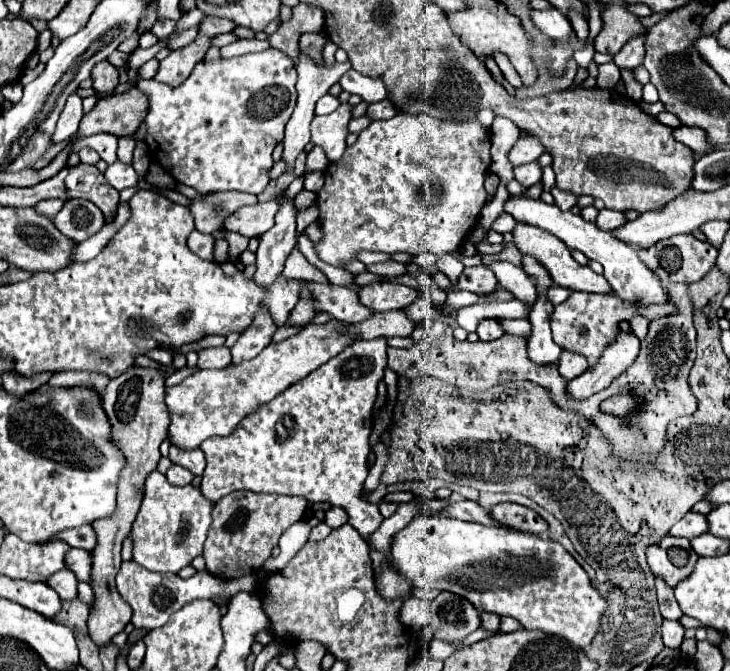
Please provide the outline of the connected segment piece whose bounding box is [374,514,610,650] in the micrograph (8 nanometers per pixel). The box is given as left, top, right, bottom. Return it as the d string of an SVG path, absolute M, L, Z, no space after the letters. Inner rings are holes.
M430 514L426 518L414 516L412 522L400 530L390 548L390 558L382 562L382 568L374 574L376 590L386 600L406 600L412 596L414 588L432 588L432 590L446 590L454 592L476 608L494 612L500 616L516 618L526 630L542 630L546 634L560 636L578 648L588 648L594 636L600 630L600 620L608 610L610 602L602 596L590 582L586 570L574 560L570 552L564 550L562 544L554 540L542 540L536 534L514 530L514 528L500 528L500 526L484 526L474 522L464 522L440 514Z

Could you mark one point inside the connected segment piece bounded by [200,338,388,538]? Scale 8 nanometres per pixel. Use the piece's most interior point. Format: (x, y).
(313, 440)

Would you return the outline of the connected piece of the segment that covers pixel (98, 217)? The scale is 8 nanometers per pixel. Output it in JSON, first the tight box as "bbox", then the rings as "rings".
{"bbox":[52,200,104,242],"rings":[[[68,200],[52,222],[68,238],[82,242],[104,226],[104,214],[90,200]]]}

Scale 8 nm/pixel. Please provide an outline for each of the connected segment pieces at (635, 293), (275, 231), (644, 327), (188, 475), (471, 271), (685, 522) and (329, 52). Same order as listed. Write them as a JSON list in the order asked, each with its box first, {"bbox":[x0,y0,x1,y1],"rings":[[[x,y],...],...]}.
[{"bbox":[504,196,666,304],"rings":[[[510,196],[504,204],[504,210],[518,222],[526,222],[538,226],[554,236],[558,236],[570,250],[584,252],[590,260],[598,260],[604,266],[604,278],[608,280],[612,292],[620,300],[630,300],[630,304],[662,304],[666,302],[666,290],[658,282],[658,278],[646,268],[646,264],[638,258],[636,250],[616,240],[608,232],[602,232],[594,222],[582,220],[572,212],[562,212],[558,206],[550,206],[542,200],[532,200],[526,196]]]},{"bbox":[256,190,298,284],"rings":[[[282,190],[276,196],[280,210],[276,214],[274,226],[260,236],[260,248],[256,252],[256,274],[258,284],[274,284],[274,276],[282,276],[284,262],[288,254],[296,248],[296,216],[298,208],[294,200]]]},{"bbox":[630,315,649,340],"rings":[[[638,315],[630,321],[630,326],[639,340],[644,340],[648,333],[649,321],[645,317]]]},{"bbox":[166,464,194,486],"rings":[[[172,464],[172,466],[168,468],[166,478],[168,478],[168,482],[174,484],[174,486],[188,486],[188,484],[194,480],[192,472],[186,470],[184,466],[178,466],[178,464]]]},{"bbox":[444,266,498,296],"rings":[[[476,266],[476,268],[464,268],[464,272],[460,274],[456,286],[450,286],[448,290],[444,290],[446,294],[452,292],[454,288],[458,290],[468,290],[474,292],[478,296],[486,296],[490,292],[494,292],[494,288],[498,288],[498,278],[494,276],[492,270],[484,268],[484,266]]]},{"bbox":[668,512,708,540],"rings":[[[688,512],[682,520],[678,520],[670,528],[668,536],[682,536],[682,538],[688,538],[690,540],[690,538],[694,538],[698,534],[704,534],[704,532],[708,532],[708,528],[706,528],[706,516],[704,514]]]},{"bbox":[322,39,338,67],"rings":[[[329,39],[323,48],[322,55],[326,67],[332,67],[336,63],[335,53],[338,47]]]}]

